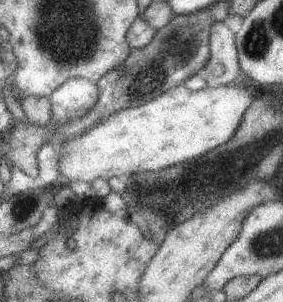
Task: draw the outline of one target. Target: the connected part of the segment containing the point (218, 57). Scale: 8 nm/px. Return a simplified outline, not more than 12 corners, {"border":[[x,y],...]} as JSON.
{"border":[[237,28],[211,29],[207,85],[233,84],[241,74]]}

